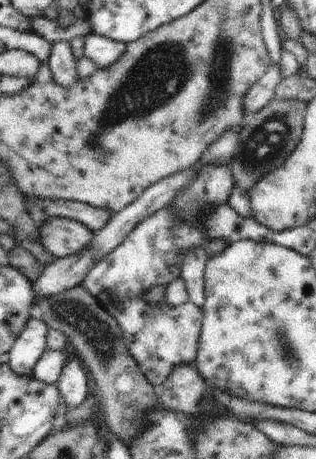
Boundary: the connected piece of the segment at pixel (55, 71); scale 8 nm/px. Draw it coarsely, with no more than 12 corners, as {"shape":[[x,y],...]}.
{"shape":[[70,41],[52,43],[46,62],[57,84],[78,80]]}

